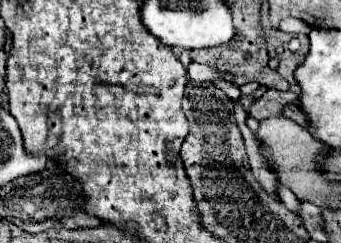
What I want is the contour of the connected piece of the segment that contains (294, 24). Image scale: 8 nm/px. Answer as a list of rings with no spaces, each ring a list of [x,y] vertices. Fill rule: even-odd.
[[[284,19],[284,23],[280,23],[280,31],[284,31],[284,33],[308,33],[310,27],[300,19]]]

